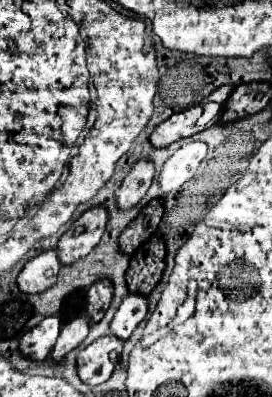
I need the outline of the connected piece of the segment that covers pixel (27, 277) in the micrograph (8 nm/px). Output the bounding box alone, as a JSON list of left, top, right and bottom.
[18,248,62,294]

